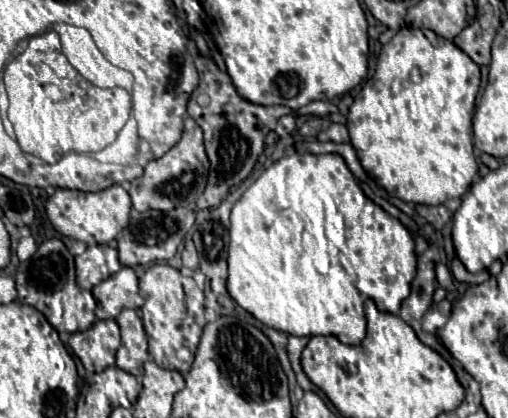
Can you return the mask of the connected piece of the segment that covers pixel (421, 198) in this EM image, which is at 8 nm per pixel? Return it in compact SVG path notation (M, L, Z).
M402 28L386 46L382 46L376 74L364 84L348 112L350 142L367 175L389 196L404 202L438 206L448 198L464 196L478 174L478 160L472 152L472 110L478 88L478 64L472 62L468 54L460 52L454 42L428 29Z

